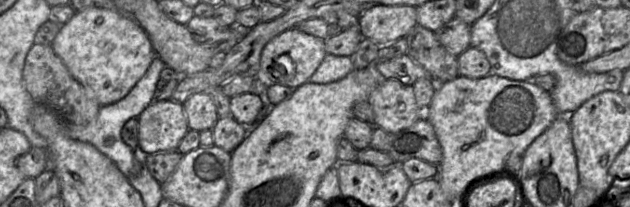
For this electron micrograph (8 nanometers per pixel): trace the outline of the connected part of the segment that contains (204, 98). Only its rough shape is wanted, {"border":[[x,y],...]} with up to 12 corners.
{"border":[[208,92],[182,105],[189,129],[212,130],[219,119]]}

